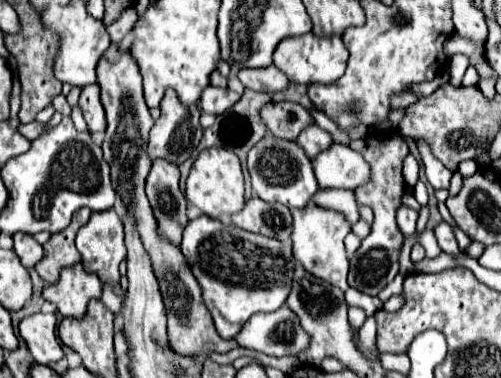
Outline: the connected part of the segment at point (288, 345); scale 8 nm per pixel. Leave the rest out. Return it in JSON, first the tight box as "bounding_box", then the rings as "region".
{"bounding_box":[235,306,309,356],"region":[[[287,306],[269,314],[255,314],[235,340],[243,348],[269,356],[297,356],[309,344],[299,318]]]}

